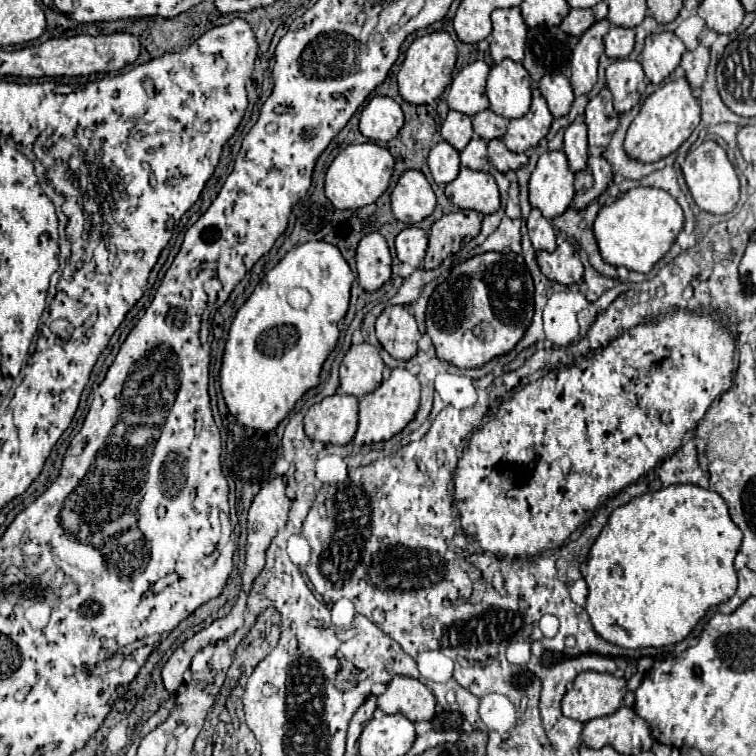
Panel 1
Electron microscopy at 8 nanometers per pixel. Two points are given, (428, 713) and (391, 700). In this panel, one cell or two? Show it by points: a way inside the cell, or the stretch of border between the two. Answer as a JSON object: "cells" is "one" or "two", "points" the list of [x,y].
{"cells":"one","points":[[407,694]]}

